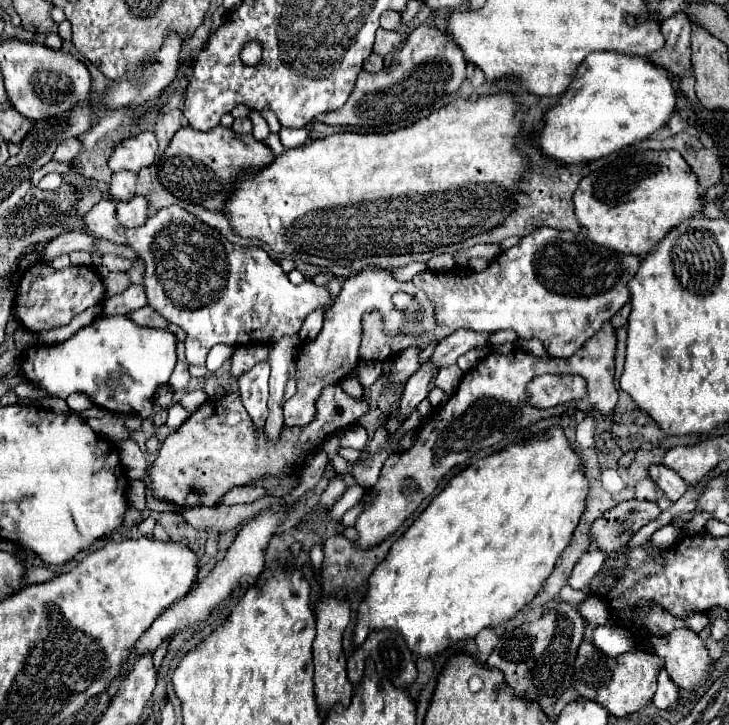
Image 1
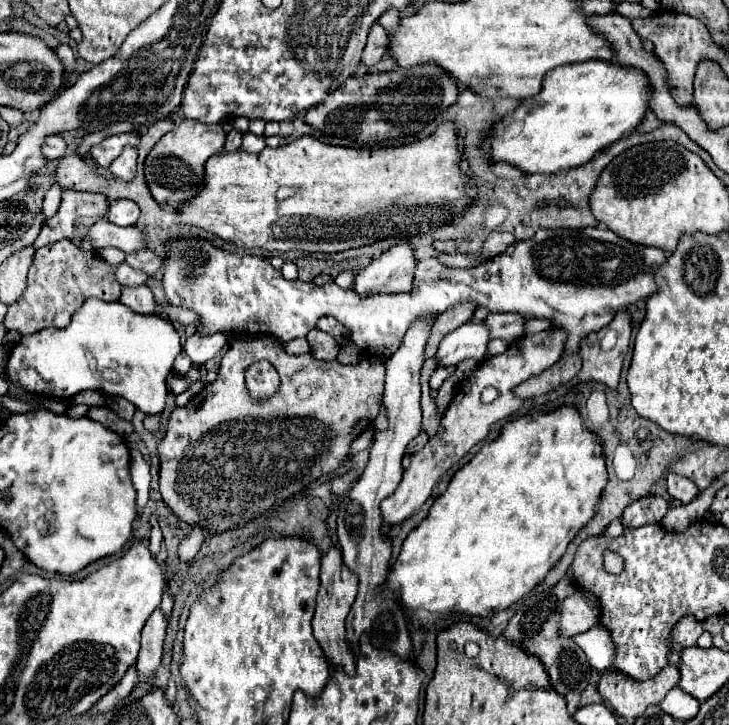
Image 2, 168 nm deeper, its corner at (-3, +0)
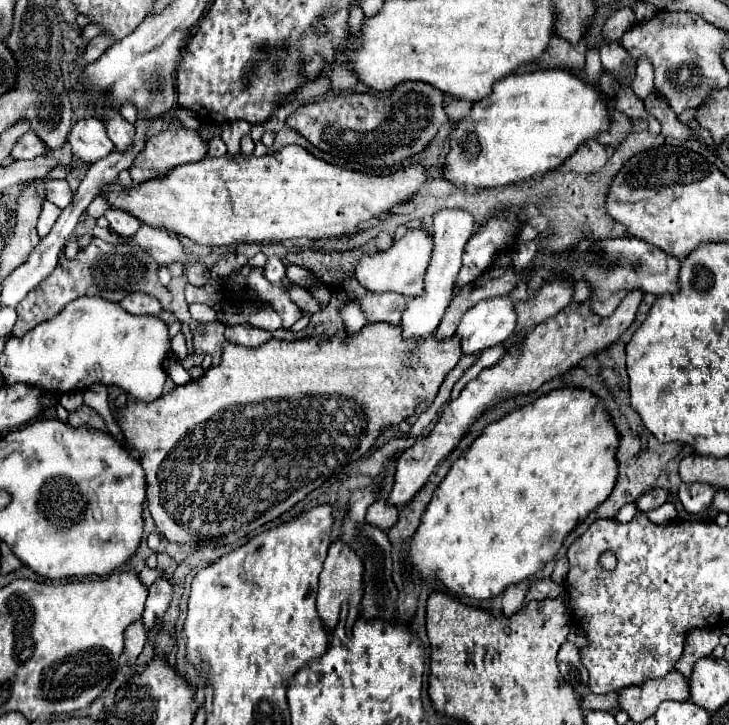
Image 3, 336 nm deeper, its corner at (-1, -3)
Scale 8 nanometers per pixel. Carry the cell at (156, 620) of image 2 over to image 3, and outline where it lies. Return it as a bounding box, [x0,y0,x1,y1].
[142,575,172,631]

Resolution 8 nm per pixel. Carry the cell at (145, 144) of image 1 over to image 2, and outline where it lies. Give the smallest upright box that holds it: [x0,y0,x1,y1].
[92,132,140,168]

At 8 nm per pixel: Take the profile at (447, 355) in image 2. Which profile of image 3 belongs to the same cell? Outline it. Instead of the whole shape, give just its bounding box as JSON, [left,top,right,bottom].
[456,297,516,355]

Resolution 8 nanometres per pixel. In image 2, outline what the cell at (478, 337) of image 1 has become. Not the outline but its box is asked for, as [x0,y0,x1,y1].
[484,314,524,344]

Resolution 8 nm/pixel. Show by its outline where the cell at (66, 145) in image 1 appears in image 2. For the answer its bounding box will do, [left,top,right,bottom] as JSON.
[42,136,66,160]

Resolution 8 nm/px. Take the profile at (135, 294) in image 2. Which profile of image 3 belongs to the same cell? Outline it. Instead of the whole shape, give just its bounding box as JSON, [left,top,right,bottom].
[120,293,162,315]

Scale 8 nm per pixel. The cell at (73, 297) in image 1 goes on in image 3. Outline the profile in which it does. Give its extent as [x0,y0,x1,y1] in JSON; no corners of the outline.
[12,237,172,337]

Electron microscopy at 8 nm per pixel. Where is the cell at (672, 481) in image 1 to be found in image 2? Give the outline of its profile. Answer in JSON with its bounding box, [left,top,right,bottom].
[666,470,700,504]

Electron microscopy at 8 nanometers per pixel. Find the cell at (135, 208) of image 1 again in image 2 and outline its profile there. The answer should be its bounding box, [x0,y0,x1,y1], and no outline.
[108,200,140,226]

